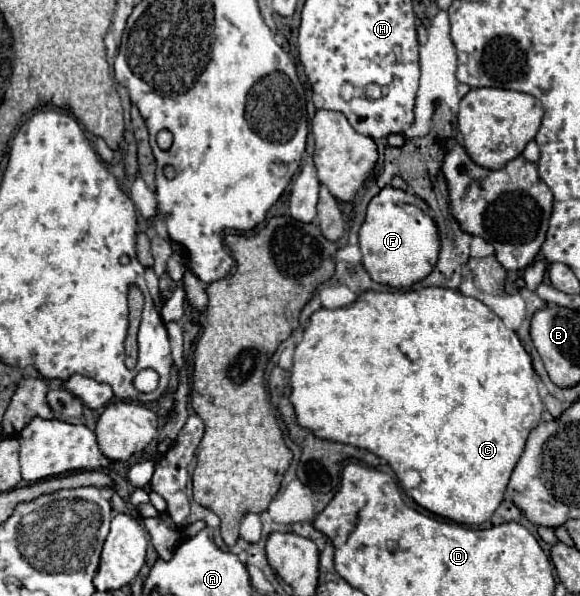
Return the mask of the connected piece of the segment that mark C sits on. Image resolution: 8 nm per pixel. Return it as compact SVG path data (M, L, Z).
M425 287L419 291L397 291L397 293L367 291L367 293L359 295L359 299L351 307L343 307L343 309L335 309L335 311L333 309L315 311L311 315L309 327L305 329L303 341L295 347L293 369L291 369L291 397L289 399L295 407L299 425L311 429L317 437L371 451L377 457L387 459L387 463L393 467L397 477L401 477L409 469L419 471L423 481L419 487L411 489L411 497L415 499L415 503L439 517L451 519L461 525L481 525L501 505L501 501L505 497L505 487L513 473L513 467L517 465L517 461L525 449L527 435L531 433L531 429L535 429L541 423L541 413L545 409L543 401L539 397L535 379L533 379L531 357L523 349L517 333L507 329L503 325L503 321L481 301L467 297L453 289L443 289L443 287Z

